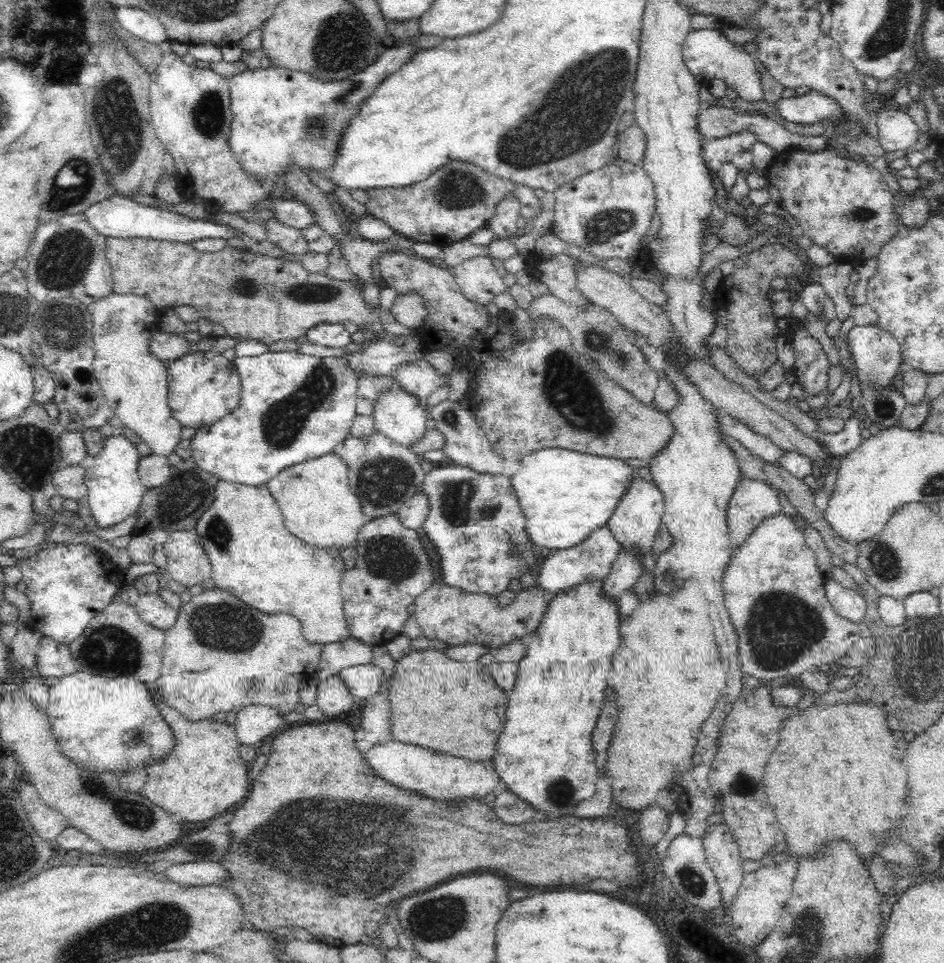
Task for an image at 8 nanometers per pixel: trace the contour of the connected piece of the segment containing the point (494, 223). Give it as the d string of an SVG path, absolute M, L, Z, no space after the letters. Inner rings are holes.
M516 195L505 197L495 207L489 226L497 239L514 238L517 232L517 221L521 216L522 204Z

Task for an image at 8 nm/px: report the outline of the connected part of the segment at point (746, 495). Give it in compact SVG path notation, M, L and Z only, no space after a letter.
M741 478L727 510L731 545L737 549L764 520L779 515L779 491L768 483Z

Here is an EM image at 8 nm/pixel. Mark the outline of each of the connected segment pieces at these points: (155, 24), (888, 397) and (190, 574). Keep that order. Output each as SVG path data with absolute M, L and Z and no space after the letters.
M118 7L114 9L115 17L125 30L125 36L135 36L136 39L159 44L167 40L166 29L158 20L156 14L144 12L136 7Z
M854 325L848 332L848 340L858 368L856 378L858 378L858 384L862 391L862 406L865 407L867 416L880 429L898 425L907 400L903 393L888 389L888 382L894 378L894 374L898 372L898 366L902 363L899 343L895 340L895 336L890 331L876 325Z
M195 529L171 532L163 547L167 556L166 572L172 580L176 580L184 586L196 586L196 584L200 585L211 577L211 562Z

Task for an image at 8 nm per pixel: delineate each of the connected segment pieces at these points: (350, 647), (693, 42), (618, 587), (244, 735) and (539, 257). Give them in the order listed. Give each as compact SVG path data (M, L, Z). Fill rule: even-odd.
M350 636L346 640L323 645L322 660L315 670L317 680L339 674L343 668L372 661L373 645Z
M717 29L690 31L683 42L682 62L698 84L708 86L710 80L722 78L727 88L734 88L738 96L748 102L756 102L764 98L760 75L758 75L754 59L740 45L730 43Z
M621 549L612 568L611 573L602 584L602 593L604 593L604 597L618 602L620 595L632 589L642 575L642 565L632 551Z
M252 704L237 713L234 722L239 743L255 747L278 728L287 727L284 717L270 706Z
M536 250L524 253L524 256L528 275L533 280L544 283L550 294L572 307L584 308L590 304L577 287L578 268L584 268L584 262L564 253L554 254L549 258Z

